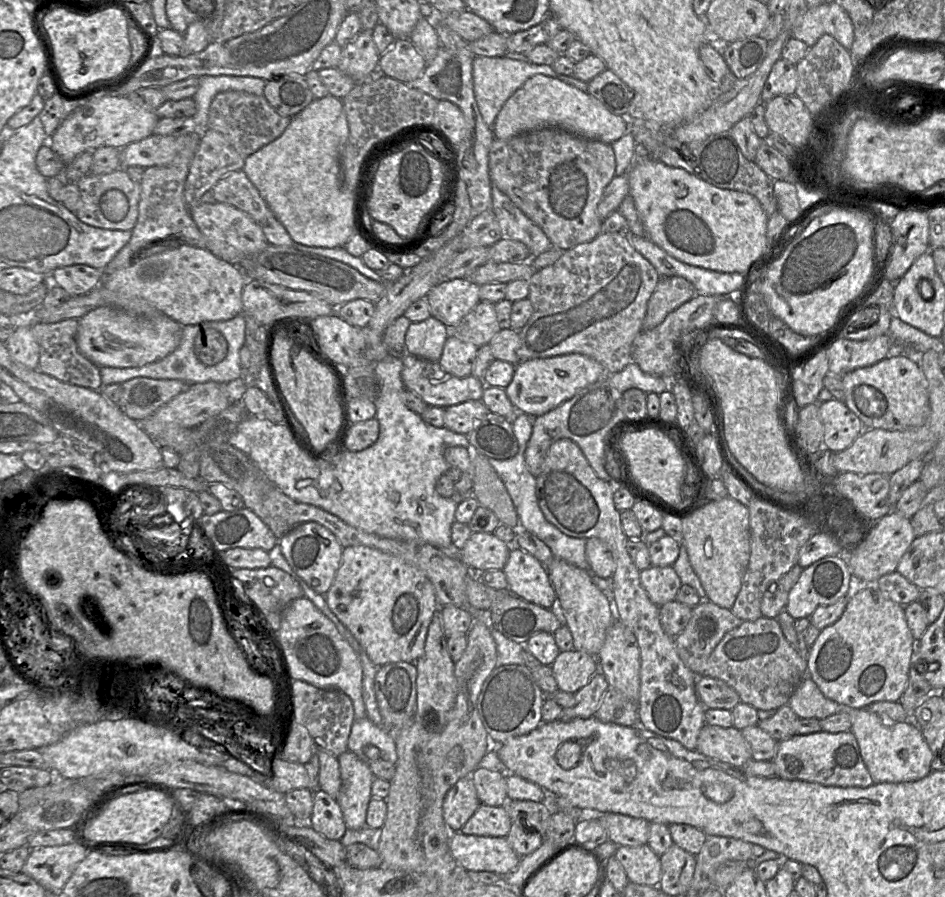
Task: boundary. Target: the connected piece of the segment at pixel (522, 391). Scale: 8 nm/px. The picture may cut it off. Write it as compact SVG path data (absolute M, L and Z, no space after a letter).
M572 353L529 359L516 364L513 379L505 392L516 412L529 416L541 416L569 400L583 388L605 377L604 366L597 360L582 354Z

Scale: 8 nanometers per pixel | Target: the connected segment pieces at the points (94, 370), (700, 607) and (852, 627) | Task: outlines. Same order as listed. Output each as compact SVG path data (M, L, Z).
M66 319L56 323L33 322L31 330L40 351L38 369L61 382L99 391L102 388L100 367L78 349L78 322L79 319Z
M702 600L692 608L692 616L685 629L675 637L680 659L697 676L704 676L705 665L715 647L727 632L742 623L743 620L736 617L731 610L722 608L710 600Z
M863 583L862 586L856 588L856 591L851 595L841 617L832 625L829 625L821 630L819 636L809 648L809 655L807 659L807 676L809 676L817 684L825 697L853 708L868 708L870 704L879 701L897 702L901 698L907 686L911 665L917 661L917 658L915 657L916 641L918 640L914 639L907 625L904 614L904 606L889 599L882 593L882 591L880 591L876 583Z

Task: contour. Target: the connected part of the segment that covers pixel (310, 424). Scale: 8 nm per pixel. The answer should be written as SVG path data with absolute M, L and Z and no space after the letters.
M284 331L279 332L274 339L272 360L292 420L302 426L314 453L318 457L327 455L337 445L343 428L343 415L335 395L333 374L296 346Z

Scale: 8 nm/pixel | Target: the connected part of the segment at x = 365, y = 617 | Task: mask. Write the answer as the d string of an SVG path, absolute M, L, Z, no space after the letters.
M354 545L343 547L340 566L335 574L333 583L325 594L320 594L325 597L328 607L341 623L354 635L360 643L369 659L377 666L381 667L389 663L407 662L414 663L424 653L424 645L426 641L427 631L434 612L440 607L435 597L433 585L429 579L417 568L401 560L398 557L384 553L380 550L373 549L364 545Z

